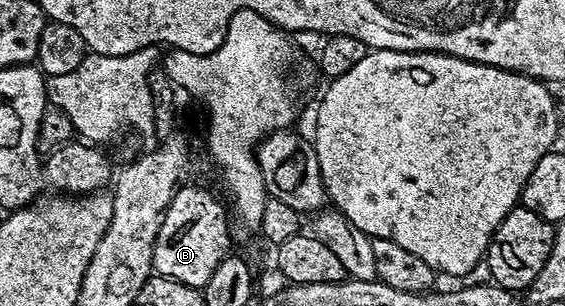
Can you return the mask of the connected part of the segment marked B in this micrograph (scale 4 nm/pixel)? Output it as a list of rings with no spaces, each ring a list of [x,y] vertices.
[[[184,184],[182,187],[175,190],[173,199],[169,203],[167,208],[167,214],[163,216],[163,222],[161,223],[161,231],[157,231],[157,243],[153,247],[153,269],[158,276],[168,277],[169,279],[177,279],[181,283],[185,283],[189,287],[194,289],[202,289],[205,283],[209,283],[209,275],[213,275],[213,271],[217,271],[217,263],[221,263],[229,254],[232,252],[231,249],[231,231],[227,227],[227,217],[229,221],[228,210],[219,203],[218,199],[207,190],[202,189],[199,185],[187,185]]]

